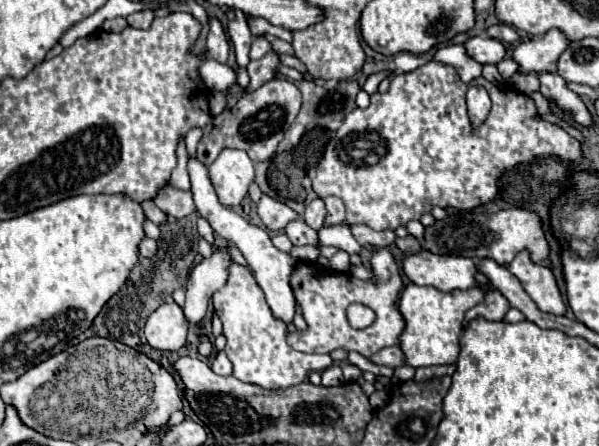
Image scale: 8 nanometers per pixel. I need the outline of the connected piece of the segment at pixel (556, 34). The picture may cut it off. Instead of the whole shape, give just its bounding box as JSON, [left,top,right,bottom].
[512,29,570,73]

